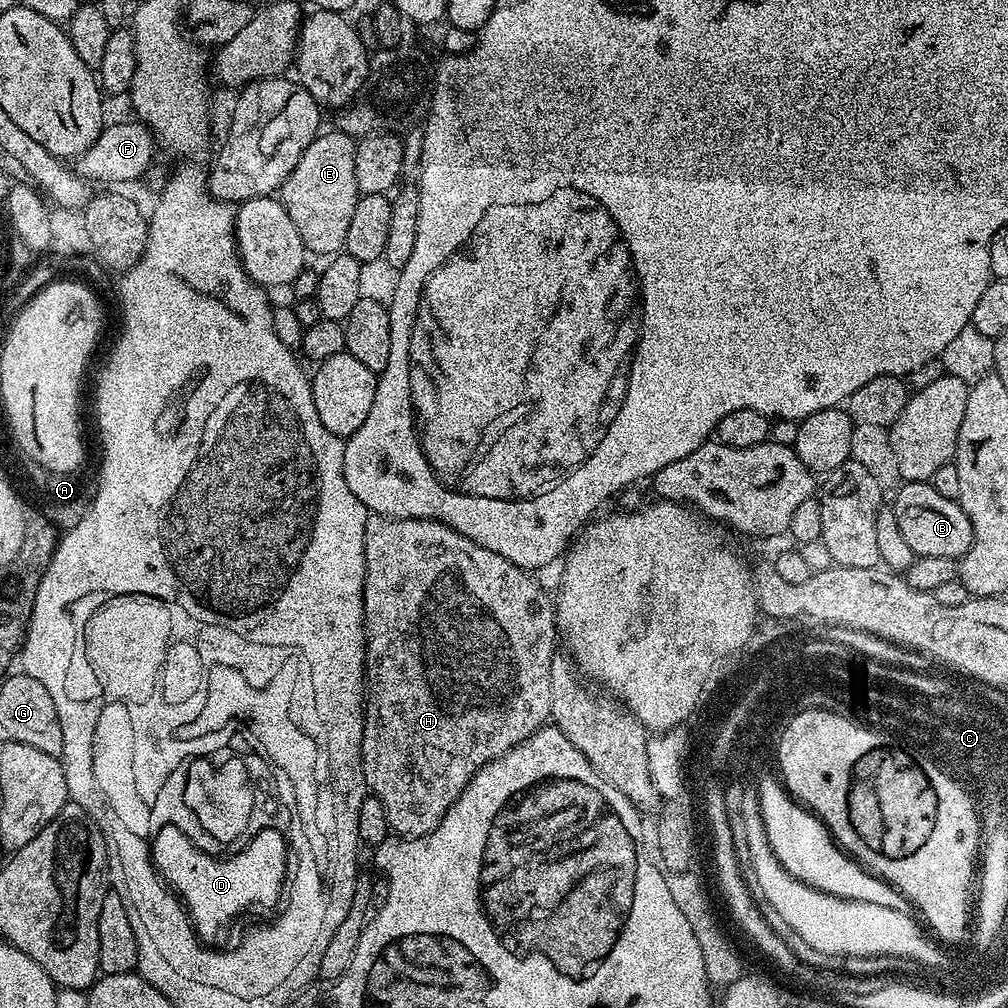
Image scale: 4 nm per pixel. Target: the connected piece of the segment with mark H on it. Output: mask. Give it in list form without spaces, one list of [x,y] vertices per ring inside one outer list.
[[[369,515],[366,522],[366,538],[364,539],[364,557],[366,558],[366,574],[364,575],[364,679],[366,681],[366,707],[364,710],[364,729],[362,730],[362,766],[364,767],[364,780],[368,783],[368,792],[376,796],[382,802],[386,810],[388,827],[397,837],[411,838],[413,836],[425,836],[435,830],[446,818],[450,806],[466,790],[466,786],[474,778],[474,774],[482,766],[494,762],[499,756],[505,756],[514,746],[518,746],[526,738],[530,738],[545,727],[550,720],[550,670],[552,669],[552,657],[558,652],[558,633],[556,630],[556,610],[551,595],[544,593],[544,588],[535,580],[533,573],[527,568],[514,566],[502,554],[494,554],[494,550],[486,550],[478,546],[470,538],[458,534],[450,526],[446,526],[437,520],[396,520],[393,516]]]

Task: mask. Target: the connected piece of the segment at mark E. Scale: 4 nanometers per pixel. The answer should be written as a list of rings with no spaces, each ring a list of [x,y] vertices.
[[[321,131],[314,142],[306,146],[302,158],[298,158],[298,166],[290,170],[290,178],[286,178],[278,193],[286,214],[290,214],[290,222],[294,222],[294,226],[298,226],[298,234],[302,234],[305,249],[309,253],[317,252],[323,258],[344,252],[350,218],[361,198],[358,182],[354,178],[357,141],[345,132],[331,131]]]

